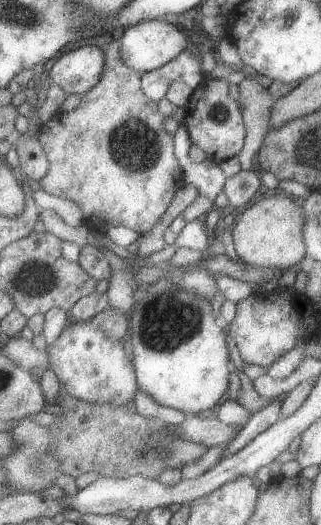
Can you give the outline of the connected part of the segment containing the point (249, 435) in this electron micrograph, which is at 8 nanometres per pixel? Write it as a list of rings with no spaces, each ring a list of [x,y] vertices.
[[[283,393],[282,397],[274,399],[274,403],[268,404],[263,410],[253,414],[247,426],[232,440],[226,452],[226,458],[239,453],[242,448],[282,420],[283,403],[286,396],[287,393]]]

